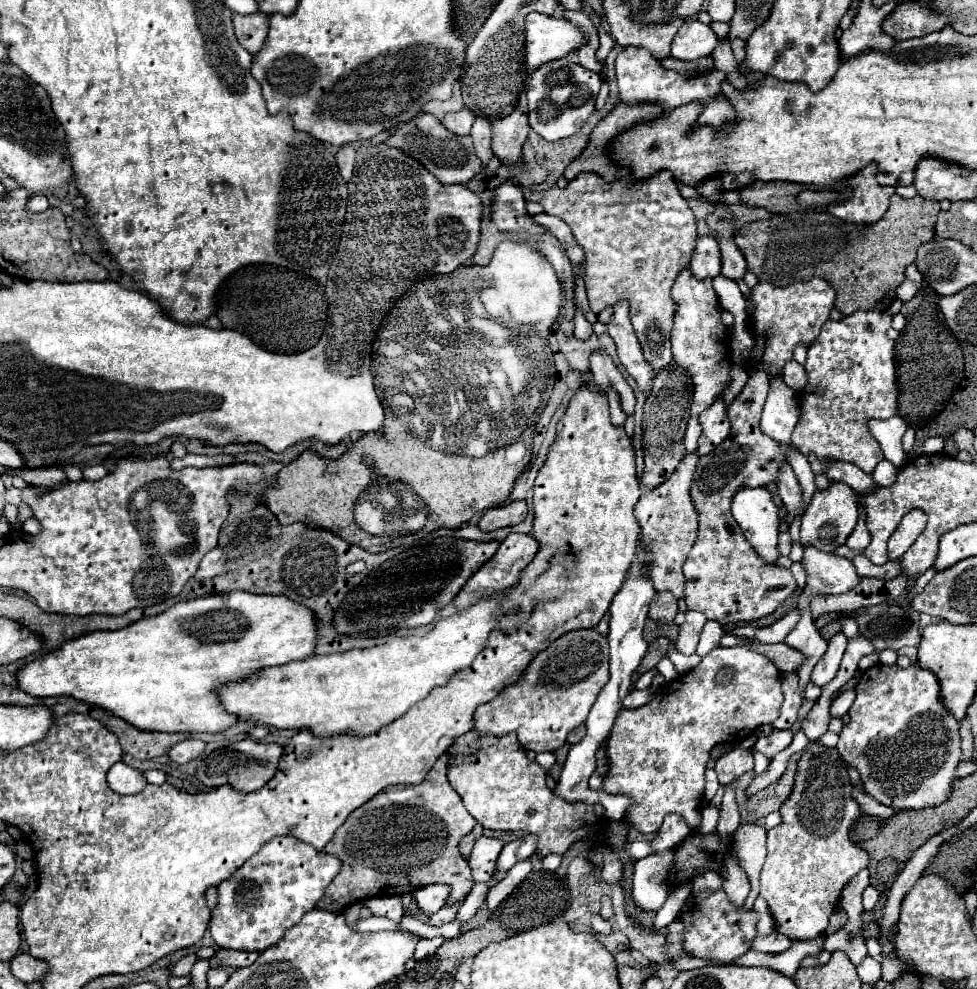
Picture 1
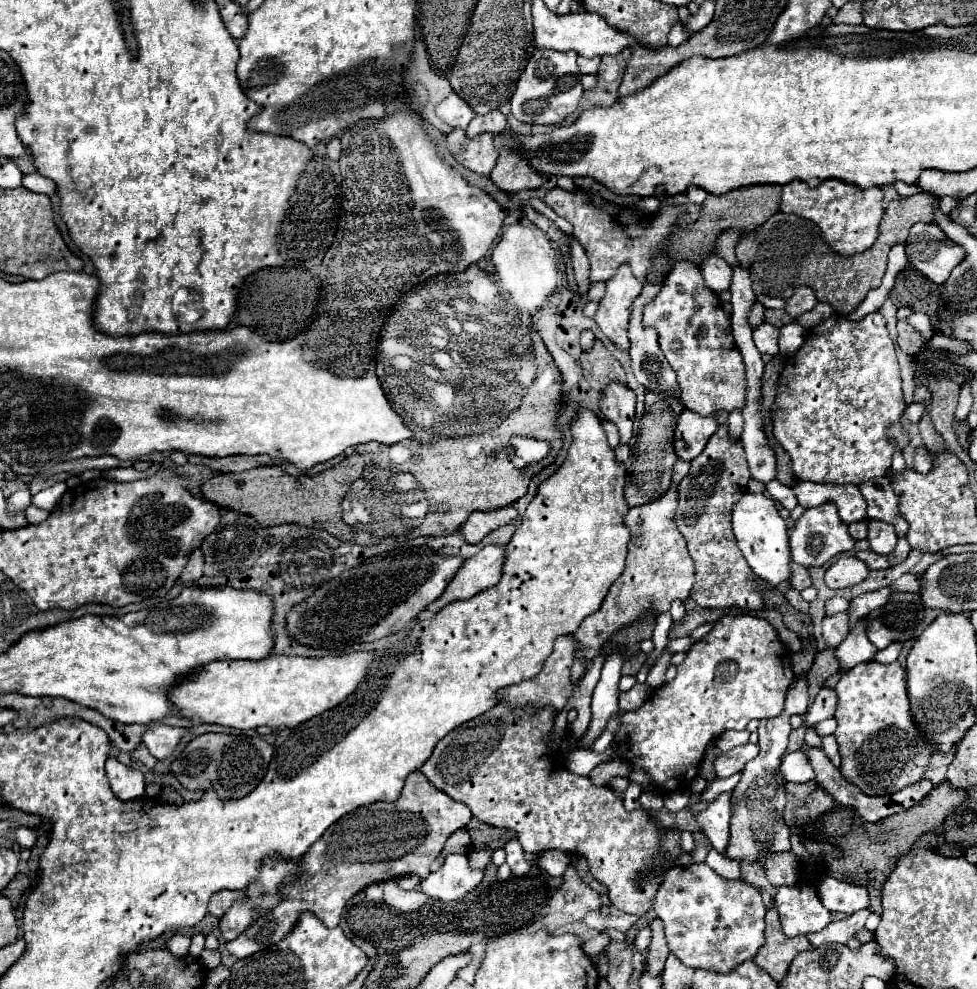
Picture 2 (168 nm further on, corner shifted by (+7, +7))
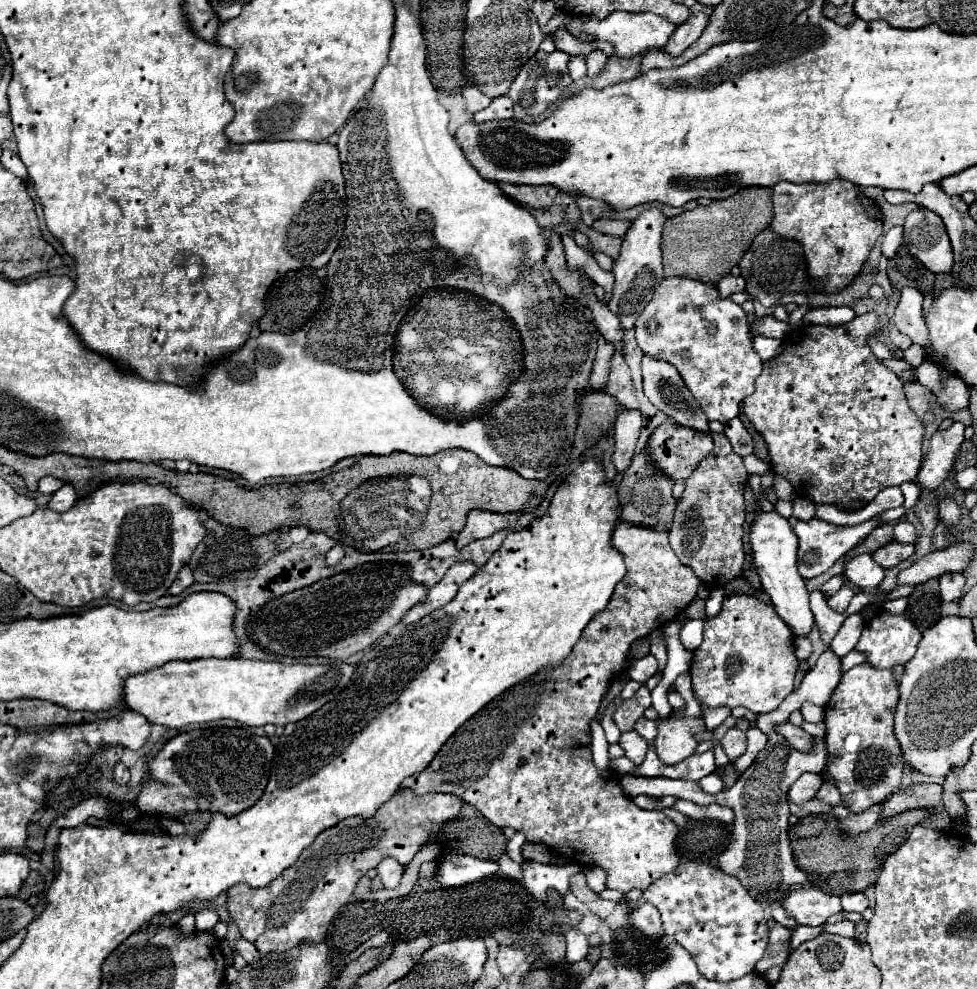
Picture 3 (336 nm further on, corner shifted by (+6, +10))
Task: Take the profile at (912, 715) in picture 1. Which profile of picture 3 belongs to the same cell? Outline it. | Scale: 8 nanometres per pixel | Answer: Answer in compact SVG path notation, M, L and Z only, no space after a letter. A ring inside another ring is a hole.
M867 664L853 666L841 676L839 686L825 704L827 726L827 774L829 782L841 792L841 802L851 812L863 812L873 804L887 800L901 784L903 754L893 734L893 716L897 708L897 682L891 670L879 670ZM857 736L859 746L847 748L847 740Z

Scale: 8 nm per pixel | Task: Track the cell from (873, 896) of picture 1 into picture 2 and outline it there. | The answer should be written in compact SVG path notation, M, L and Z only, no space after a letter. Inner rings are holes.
M825 876L818 885L818 896L826 909L842 911L852 915L858 909L868 907L868 889L852 883L844 883L830 876Z

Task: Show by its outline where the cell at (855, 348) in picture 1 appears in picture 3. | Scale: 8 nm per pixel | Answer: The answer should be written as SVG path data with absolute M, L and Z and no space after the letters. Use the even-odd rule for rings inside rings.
M867 312L843 326L799 326L783 338L783 352L763 362L757 388L743 400L743 414L763 436L773 474L791 482L795 496L809 496L815 504L857 510L877 492L911 482L921 466L925 424L909 408L903 382L881 366L867 346L869 336L881 332L879 316Z

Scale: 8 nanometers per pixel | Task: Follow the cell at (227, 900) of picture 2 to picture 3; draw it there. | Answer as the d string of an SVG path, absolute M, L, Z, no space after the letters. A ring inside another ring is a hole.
M403 790L385 802L373 818L347 818L335 828L321 832L311 848L275 878L271 886L251 888L241 882L229 890L227 908L241 936L253 942L261 954L285 954L303 942L323 942L333 916L353 899L357 880L389 856L399 864L409 864L423 842L427 842L427 834L431 834L439 822L455 818L461 804L463 802L453 794L427 792L425 796L415 796L411 790Z

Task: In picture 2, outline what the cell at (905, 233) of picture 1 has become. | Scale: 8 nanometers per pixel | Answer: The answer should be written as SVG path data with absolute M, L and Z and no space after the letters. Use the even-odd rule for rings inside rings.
M916 193L906 199L890 201L880 221L878 241L864 253L842 257L830 249L818 225L794 213L778 211L764 225L738 239L736 257L738 263L750 271L754 293L786 299L794 287L810 285L816 291L816 299L832 305L836 313L852 313L866 299L868 291L880 285L888 263L888 251L896 243L904 243L910 227L918 221L934 221L934 197L930 193Z

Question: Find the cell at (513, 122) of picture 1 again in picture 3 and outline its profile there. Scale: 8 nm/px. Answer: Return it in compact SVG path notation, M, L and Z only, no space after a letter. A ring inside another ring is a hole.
M499 184L499 188L515 202L519 204L527 204L531 208L549 208L553 206L555 196L559 194L559 190L555 190L553 186L511 186L511 184Z

